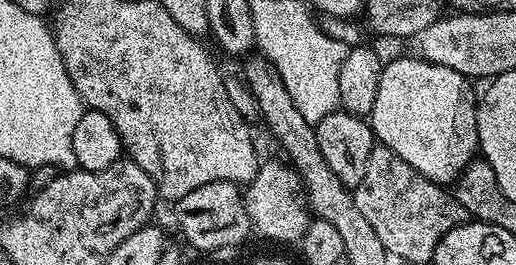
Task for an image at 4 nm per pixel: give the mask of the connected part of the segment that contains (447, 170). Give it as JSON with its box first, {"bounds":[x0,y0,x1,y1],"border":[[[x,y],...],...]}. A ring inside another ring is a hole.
{"bounds":[369,55,480,182],"border":[[[414,55],[388,60],[381,71],[377,99],[369,114],[376,142],[401,155],[409,167],[430,181],[454,182],[480,152],[477,93],[471,90],[471,85],[472,82],[457,71]]]}

